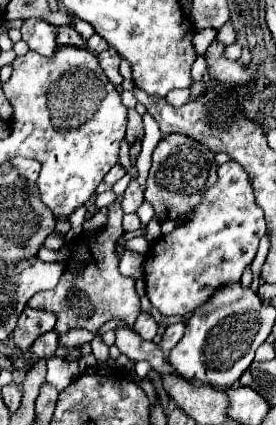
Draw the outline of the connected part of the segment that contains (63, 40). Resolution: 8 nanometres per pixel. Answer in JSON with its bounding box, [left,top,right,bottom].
[57,26,87,48]

